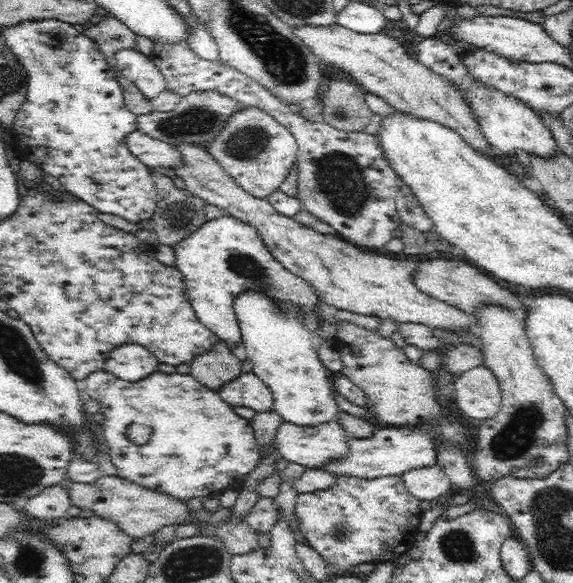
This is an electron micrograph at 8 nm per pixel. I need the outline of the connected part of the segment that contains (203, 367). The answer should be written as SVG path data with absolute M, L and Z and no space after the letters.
M220 340L191 361L190 374L199 383L217 390L241 375L241 365L242 361L233 353L232 347Z

